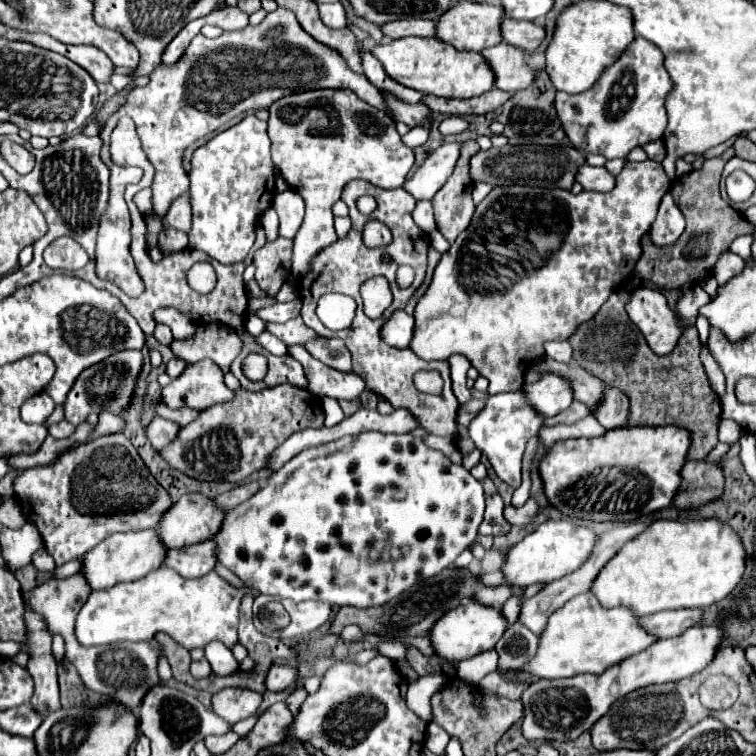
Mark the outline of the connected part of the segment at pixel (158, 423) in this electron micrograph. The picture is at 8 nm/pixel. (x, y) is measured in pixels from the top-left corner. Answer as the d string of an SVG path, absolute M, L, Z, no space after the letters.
M152 418L152 422L146 426L146 436L150 440L150 444L160 450L164 448L166 444L170 444L178 432L178 424L170 422L170 420L164 420L164 418Z

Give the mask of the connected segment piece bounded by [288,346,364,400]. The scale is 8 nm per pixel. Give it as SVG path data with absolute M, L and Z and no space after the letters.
M292 346L288 348L290 354L304 366L306 378L308 378L308 390L316 396L332 396L336 400L354 400L363 392L363 382L360 376L348 374L348 372L338 372L334 368L328 368L320 360L312 358L302 346Z

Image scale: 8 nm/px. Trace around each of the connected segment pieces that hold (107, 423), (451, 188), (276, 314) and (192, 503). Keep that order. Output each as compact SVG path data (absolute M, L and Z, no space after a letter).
M100 412L100 422L98 422L98 428L94 430L94 434L90 436L90 440L98 438L98 436L104 436L104 434L112 434L112 432L122 432L122 418L116 416L116 414L110 414L110 412Z
M466 140L462 144L460 158L456 162L456 168L448 182L442 186L440 194L432 198L434 216L438 230L442 236L452 244L456 236L468 228L472 214L474 214L474 202L472 202L472 182L468 176L468 160L478 152L478 144L474 140Z
M296 298L294 302L276 302L272 306L266 306L266 308L260 308L256 312L250 312L250 314L256 314L258 318L266 320L266 322L286 322L286 320L292 320L296 316L300 316L300 298Z
M184 494L172 504L172 510L160 518L160 526L154 530L164 546L180 548L210 540L218 530L222 516L222 510L204 494Z

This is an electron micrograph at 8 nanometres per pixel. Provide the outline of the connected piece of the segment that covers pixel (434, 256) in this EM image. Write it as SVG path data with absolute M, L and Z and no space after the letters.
M430 246L430 250L428 250L428 270L426 270L426 278L424 278L424 286L416 292L416 296L418 294L422 294L424 292L424 288L426 288L426 284L430 282L430 278L432 278L432 272L434 272L434 268L436 268L436 264L438 264L438 260L440 260L440 252L434 248L434 246Z

